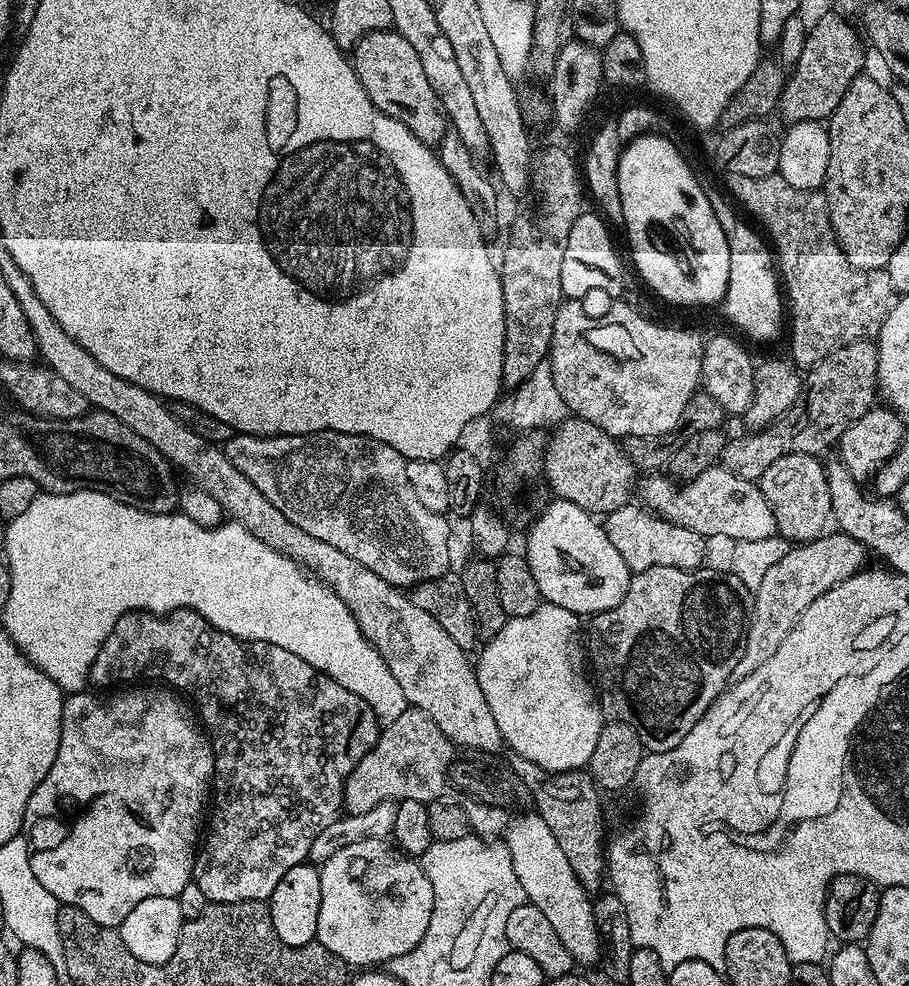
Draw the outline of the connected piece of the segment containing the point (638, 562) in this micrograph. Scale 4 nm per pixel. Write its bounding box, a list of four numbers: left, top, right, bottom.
[606,502,705,573]

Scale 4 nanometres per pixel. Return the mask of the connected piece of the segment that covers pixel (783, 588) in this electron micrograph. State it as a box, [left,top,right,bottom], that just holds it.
[733,531,868,681]

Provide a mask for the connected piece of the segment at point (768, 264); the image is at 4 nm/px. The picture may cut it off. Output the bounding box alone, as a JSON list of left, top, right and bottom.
[722,228,786,340]

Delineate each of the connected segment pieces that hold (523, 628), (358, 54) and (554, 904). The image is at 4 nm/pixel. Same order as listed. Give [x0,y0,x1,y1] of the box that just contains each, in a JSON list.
[[475,602,606,774],[350,30,449,146],[502,810,602,964]]

